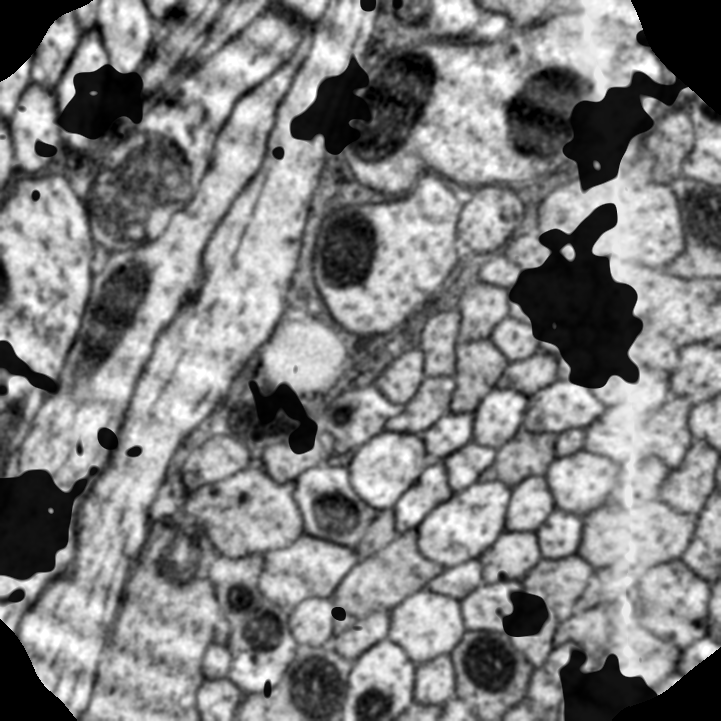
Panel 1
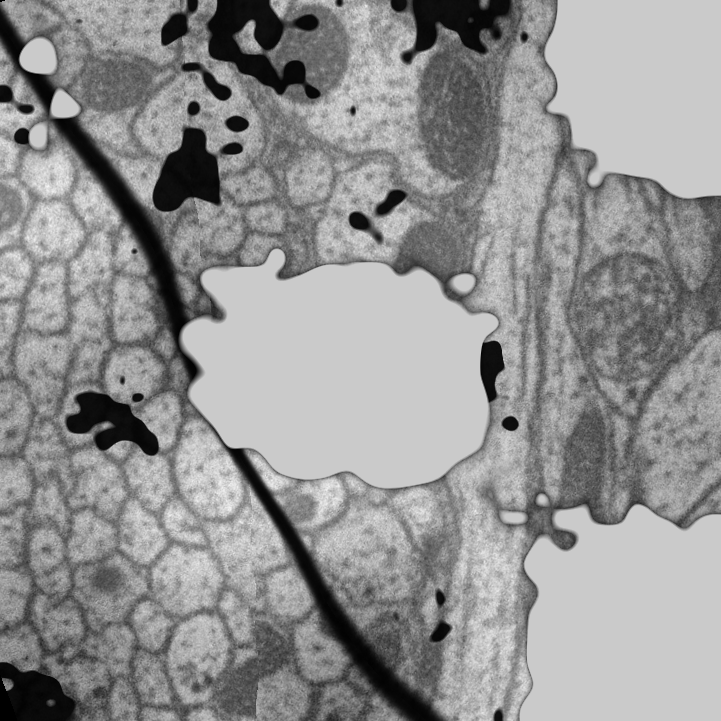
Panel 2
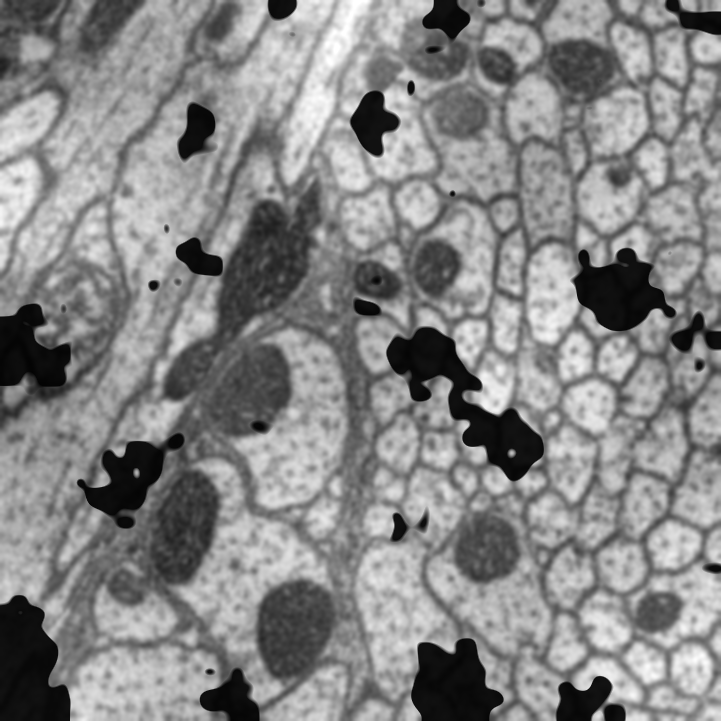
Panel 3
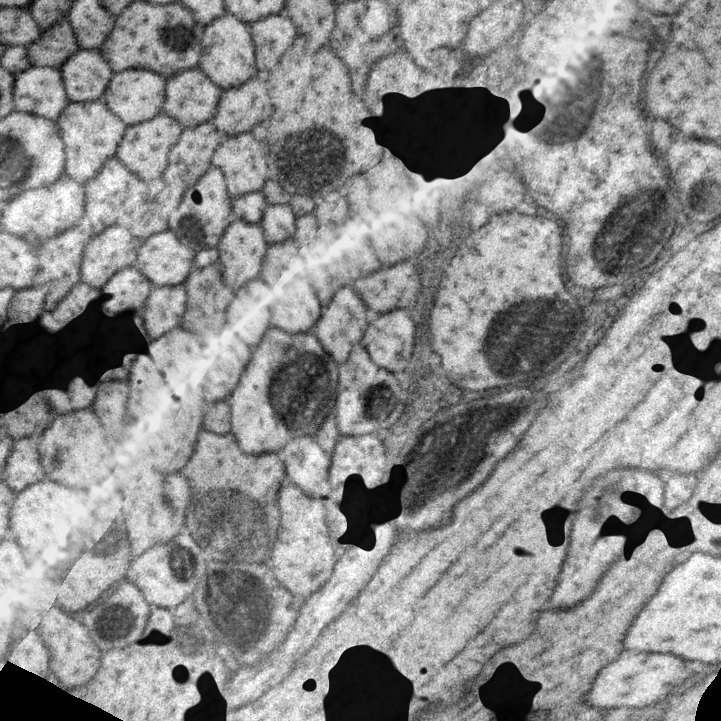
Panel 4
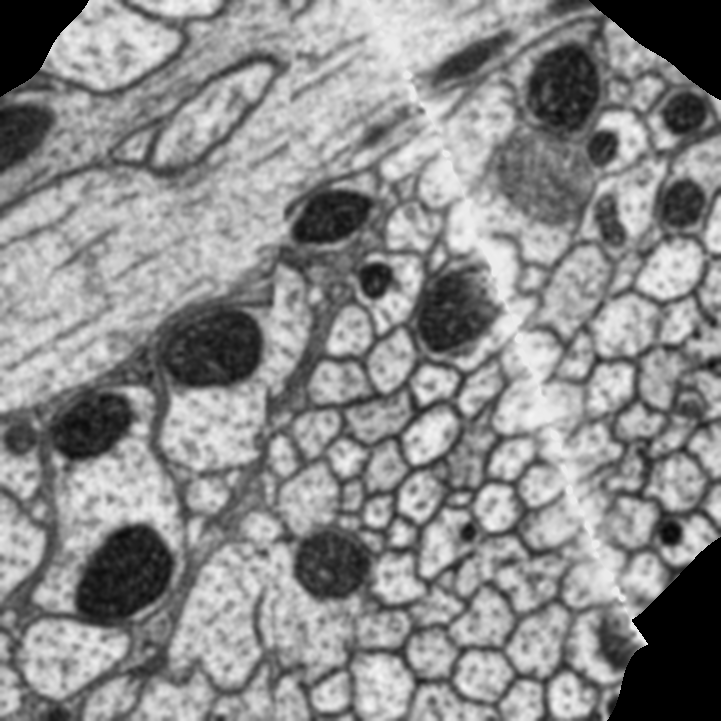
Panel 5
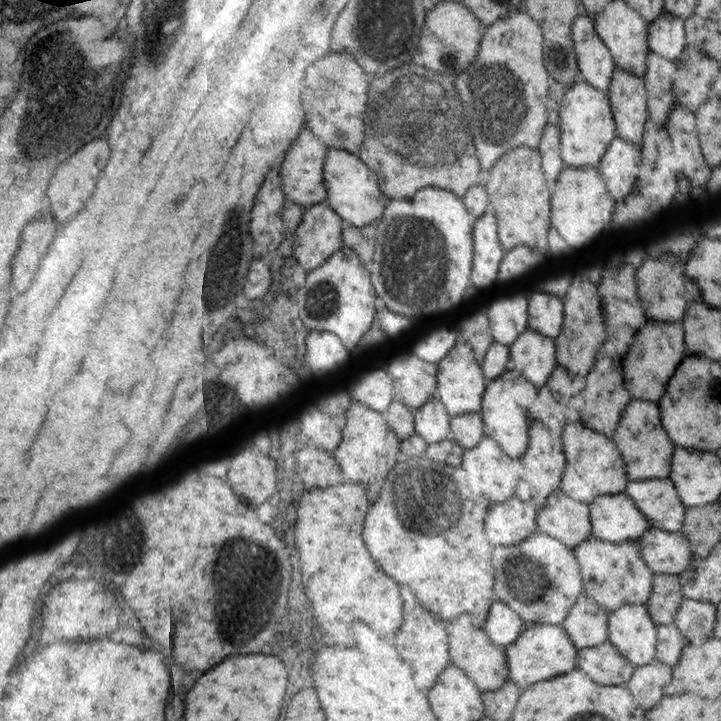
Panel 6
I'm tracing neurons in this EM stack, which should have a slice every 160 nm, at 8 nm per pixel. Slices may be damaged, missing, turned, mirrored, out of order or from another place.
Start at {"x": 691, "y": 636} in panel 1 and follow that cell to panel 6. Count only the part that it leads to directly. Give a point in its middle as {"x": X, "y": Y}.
{"x": 647, "y": 370}

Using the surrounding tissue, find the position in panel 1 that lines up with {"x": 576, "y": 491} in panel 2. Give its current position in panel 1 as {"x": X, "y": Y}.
{"x": 92, "y": 362}

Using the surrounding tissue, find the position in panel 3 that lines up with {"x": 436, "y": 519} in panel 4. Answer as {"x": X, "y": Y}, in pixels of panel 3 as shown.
{"x": 233, "y": 228}

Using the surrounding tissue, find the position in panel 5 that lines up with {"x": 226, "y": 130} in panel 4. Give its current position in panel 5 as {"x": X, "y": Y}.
{"x": 409, "y": 624}

